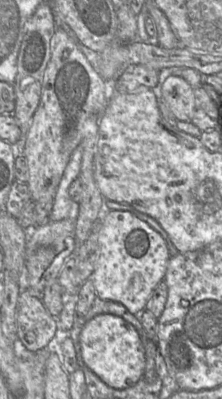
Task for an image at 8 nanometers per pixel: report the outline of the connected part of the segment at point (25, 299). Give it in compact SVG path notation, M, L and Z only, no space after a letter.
M23 290L17 302L17 337L29 352L46 348L56 332L56 319L42 303L42 292Z

